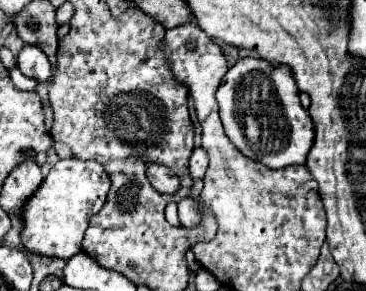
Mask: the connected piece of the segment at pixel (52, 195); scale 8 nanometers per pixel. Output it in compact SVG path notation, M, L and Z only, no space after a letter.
M59 160L35 196L29 198L23 208L23 224L25 230L21 240L31 254L43 254L53 258L71 258L81 252L81 240L87 230L89 218L97 214L105 196L111 188L111 180L105 168L99 162L83 162L83 160Z

